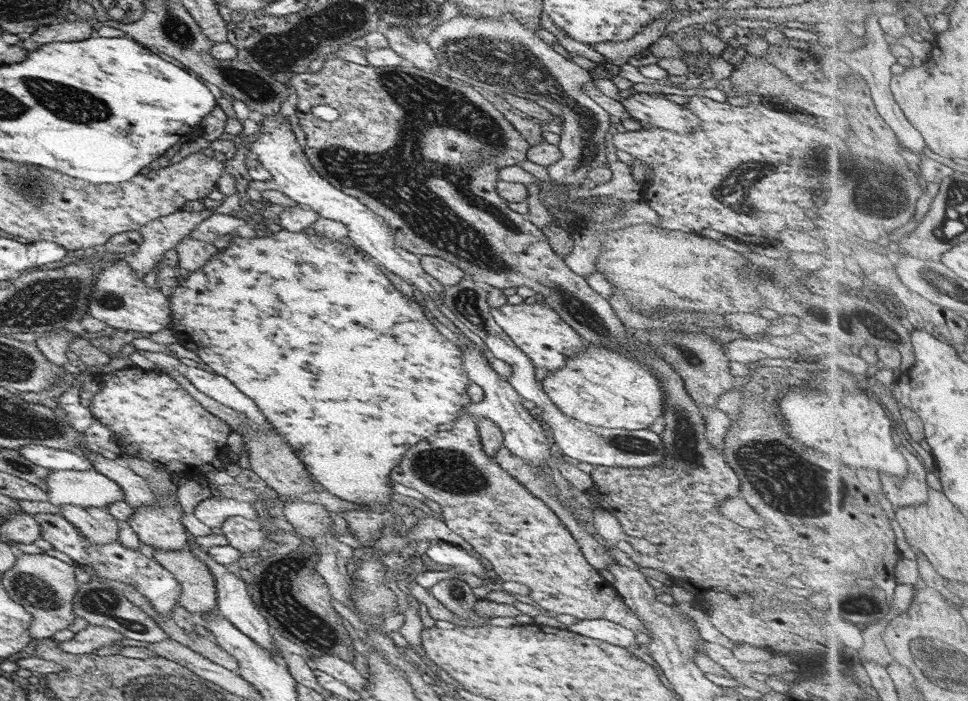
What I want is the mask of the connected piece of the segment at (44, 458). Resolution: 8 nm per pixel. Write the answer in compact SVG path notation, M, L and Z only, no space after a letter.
M35 444L17 448L28 461L49 470L94 470L91 461L77 452Z

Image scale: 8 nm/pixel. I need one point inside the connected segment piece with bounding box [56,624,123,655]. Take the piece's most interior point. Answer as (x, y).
(91, 638)

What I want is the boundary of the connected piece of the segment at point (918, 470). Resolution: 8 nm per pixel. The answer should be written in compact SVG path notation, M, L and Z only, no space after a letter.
M917 456L908 458L908 473L903 478L896 475L881 474L878 471L882 494L894 510L926 505L925 502L929 500L927 470L919 462L921 460Z

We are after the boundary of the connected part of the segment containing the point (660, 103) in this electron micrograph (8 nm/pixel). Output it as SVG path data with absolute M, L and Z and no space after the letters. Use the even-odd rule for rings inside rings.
M625 94L620 103L633 120L649 128L662 128L675 134L693 132L700 120L687 108L658 94Z

